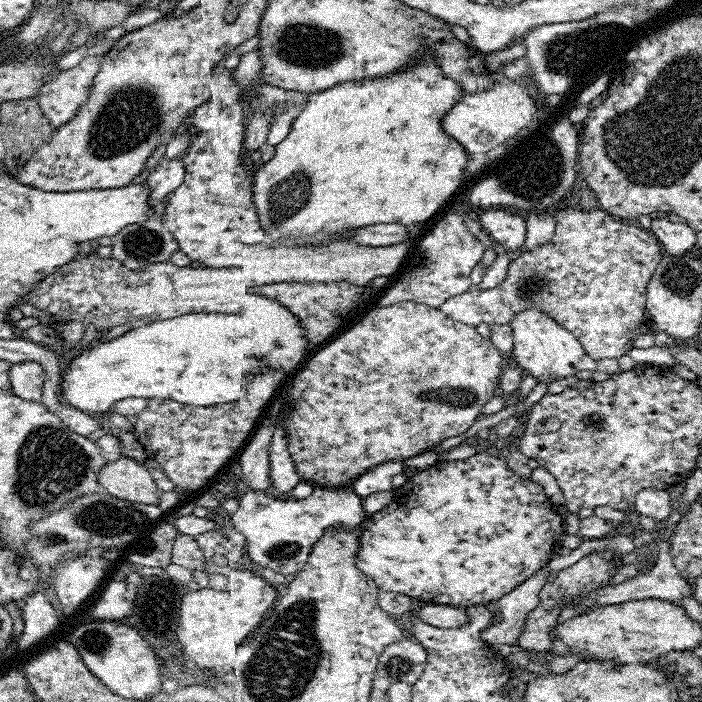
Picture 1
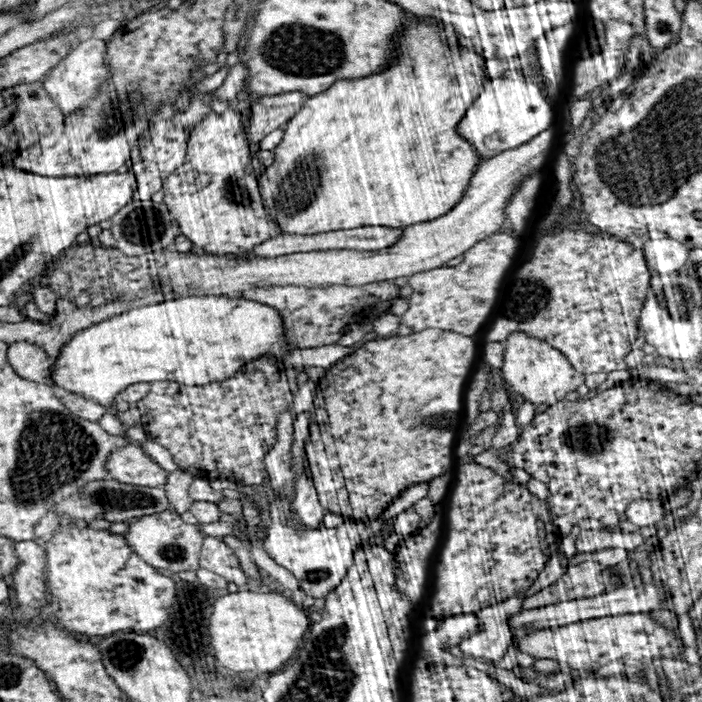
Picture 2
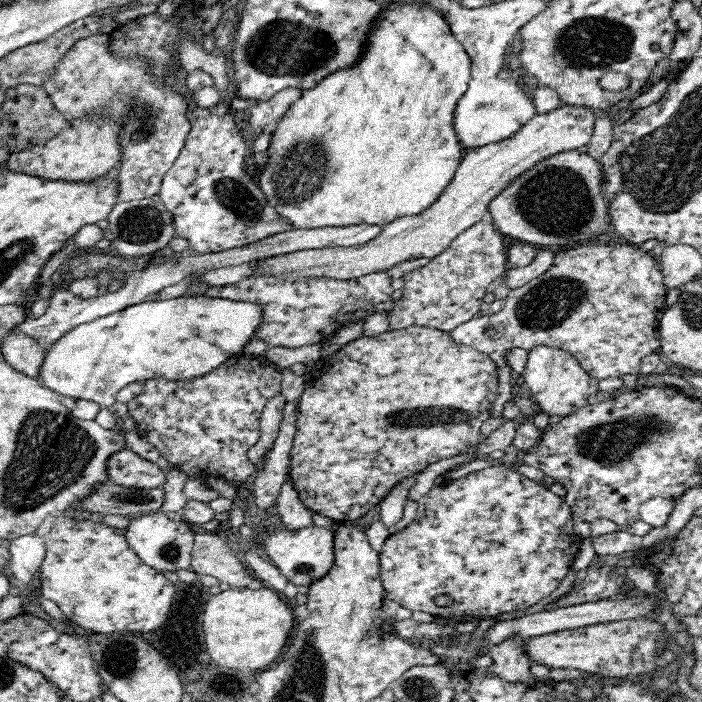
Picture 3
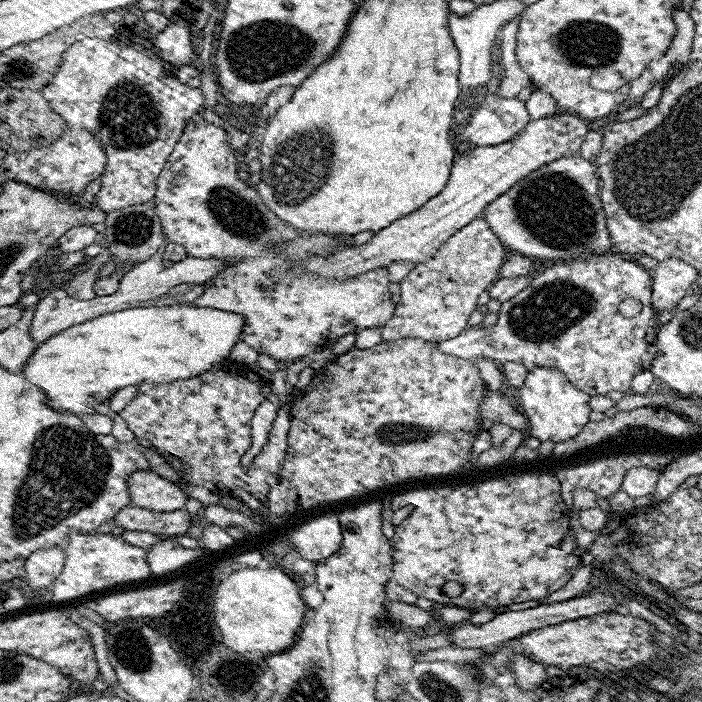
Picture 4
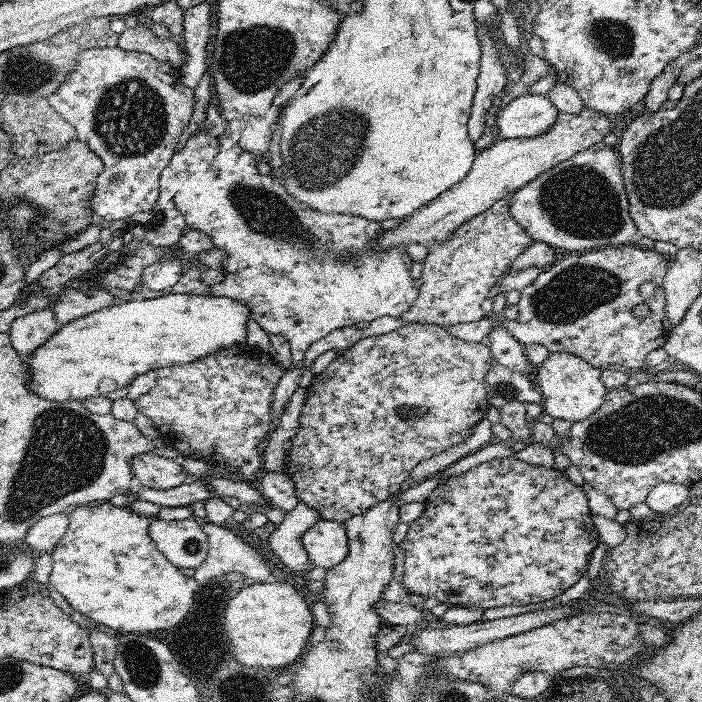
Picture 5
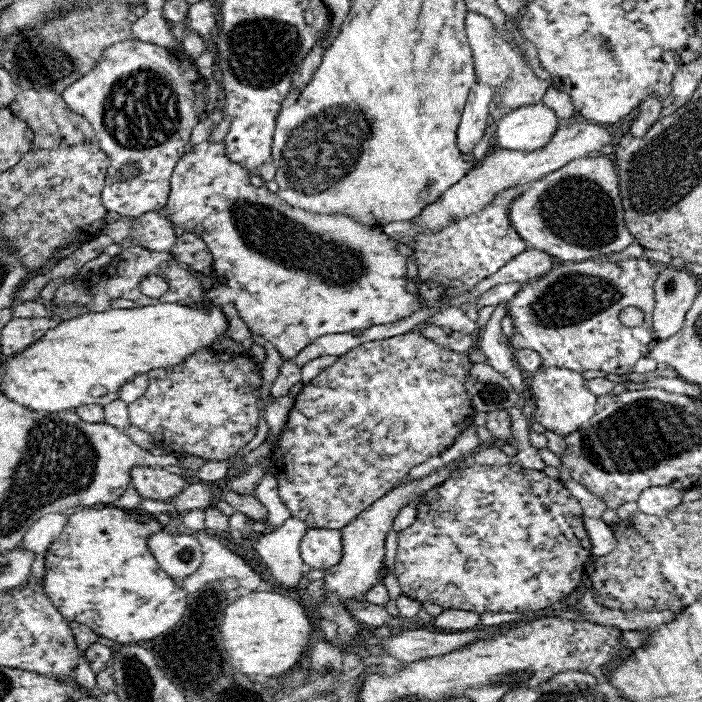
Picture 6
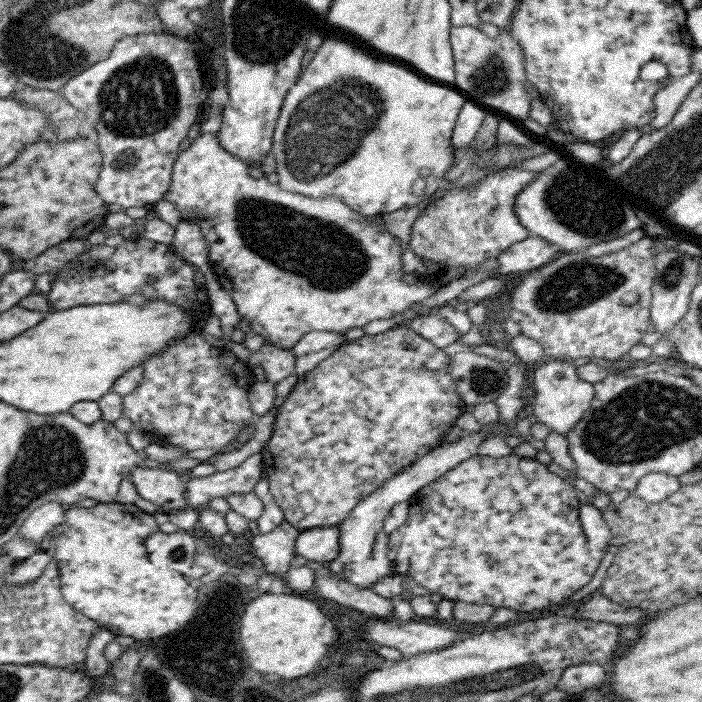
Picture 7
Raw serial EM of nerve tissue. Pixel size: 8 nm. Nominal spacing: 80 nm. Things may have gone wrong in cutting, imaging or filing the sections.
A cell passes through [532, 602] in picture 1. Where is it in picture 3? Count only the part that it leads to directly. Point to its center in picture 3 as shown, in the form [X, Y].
[511, 663]

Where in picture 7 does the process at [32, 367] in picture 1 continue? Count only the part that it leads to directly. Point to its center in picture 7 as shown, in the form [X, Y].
[14, 321]

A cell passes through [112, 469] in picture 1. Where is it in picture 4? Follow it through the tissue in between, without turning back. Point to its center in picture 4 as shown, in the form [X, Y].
[147, 490]

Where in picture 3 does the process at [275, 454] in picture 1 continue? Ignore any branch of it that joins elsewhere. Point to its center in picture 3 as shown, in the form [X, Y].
[293, 514]

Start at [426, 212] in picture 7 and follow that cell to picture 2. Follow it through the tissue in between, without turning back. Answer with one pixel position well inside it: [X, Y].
[459, 299]

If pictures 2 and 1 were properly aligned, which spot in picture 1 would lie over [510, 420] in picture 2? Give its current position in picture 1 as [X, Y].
[518, 404]

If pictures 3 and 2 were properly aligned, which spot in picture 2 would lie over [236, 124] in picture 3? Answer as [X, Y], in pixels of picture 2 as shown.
[242, 125]

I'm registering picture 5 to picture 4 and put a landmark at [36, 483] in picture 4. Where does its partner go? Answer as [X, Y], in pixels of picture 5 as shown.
[33, 461]

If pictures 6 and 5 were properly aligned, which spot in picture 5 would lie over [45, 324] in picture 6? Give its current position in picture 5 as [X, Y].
[55, 317]

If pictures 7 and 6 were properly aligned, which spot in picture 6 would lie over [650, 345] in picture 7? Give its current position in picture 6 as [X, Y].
[651, 361]

